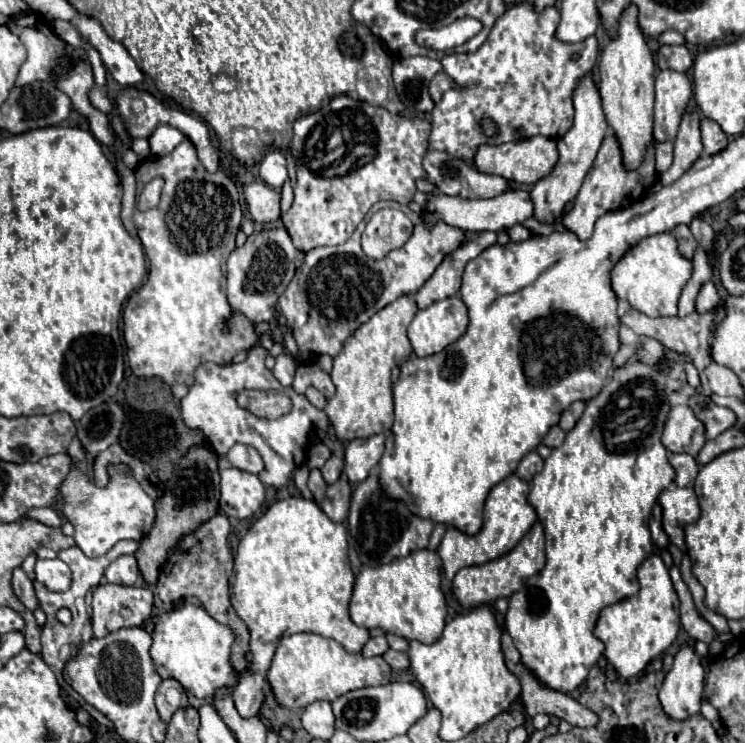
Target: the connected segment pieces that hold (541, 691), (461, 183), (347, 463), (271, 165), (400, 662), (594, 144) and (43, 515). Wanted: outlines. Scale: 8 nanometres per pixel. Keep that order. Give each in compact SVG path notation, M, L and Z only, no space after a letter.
M502 631L502 651L506 667L520 679L522 683L522 699L526 705L526 713L534 717L536 713L548 713L556 715L558 719L568 721L576 727L594 727L598 723L598 715L592 713L588 707L580 705L570 695L552 691L544 685L540 685L522 665L520 665L520 653L512 645L512 639L506 631Z
M428 151L422 165L428 173L428 179L434 181L438 191L444 195L462 199L488 199L508 191L508 181L504 177L480 173L448 153Z
M384 435L354 439L344 451L344 473L352 483L360 483L370 475L384 453Z
M270 147L266 151L266 155L262 157L262 163L260 163L260 177L270 187L282 189L284 181L288 179L288 171L286 171L286 159L284 159L280 149Z
M388 649L384 655L384 661L394 669L394 671L404 671L408 669L408 655L406 653L400 653L400 651L394 651L394 649Z
M584 77L580 81L578 89L574 91L574 109L576 109L576 115L574 115L572 129L562 139L558 139L558 153L560 153L558 163L554 165L554 169L548 177L544 177L542 181L538 181L534 185L534 189L530 193L532 203L534 203L534 217L540 223L554 223L556 219L562 217L564 205L576 197L576 193L578 193L588 169L592 167L592 161L596 159L596 153L608 133L608 123L604 119L600 95L598 95L598 89L594 87L592 77Z
M34 507L34 509L30 509L24 517L26 517L26 519L34 519L34 521L38 521L38 523L44 523L44 525L48 525L48 527L60 527L62 521L64 521L54 507Z

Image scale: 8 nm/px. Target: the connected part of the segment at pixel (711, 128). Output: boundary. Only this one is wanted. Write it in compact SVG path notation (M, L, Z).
M704 117L700 121L700 131L702 131L702 145L708 155L714 155L728 145L728 135L720 129L720 125L716 121Z

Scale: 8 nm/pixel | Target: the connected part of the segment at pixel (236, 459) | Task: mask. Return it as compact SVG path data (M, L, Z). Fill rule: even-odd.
M234 445L228 453L226 453L226 461L240 469L240 471L246 471L246 473L260 473L264 469L264 463L262 463L262 457L258 455L258 451L254 447L248 447L248 445Z

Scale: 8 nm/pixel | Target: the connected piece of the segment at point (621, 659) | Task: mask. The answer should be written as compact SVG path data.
M650 555L642 561L638 567L638 583L638 595L602 609L594 629L594 635L606 645L604 655L608 663L612 663L626 679L636 677L652 659L660 657L674 643L680 629L678 595L672 587L666 565L658 555Z

